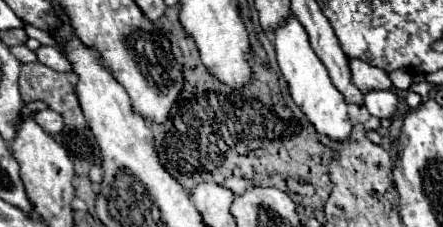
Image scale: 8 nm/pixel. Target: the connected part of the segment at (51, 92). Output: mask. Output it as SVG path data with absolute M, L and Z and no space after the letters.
M29 63L21 65L19 75L19 91L25 103L43 101L49 109L57 111L65 125L73 129L85 129L87 121L81 113L79 101L75 97L75 83L77 75L73 71L69 73L57 73L41 63Z

